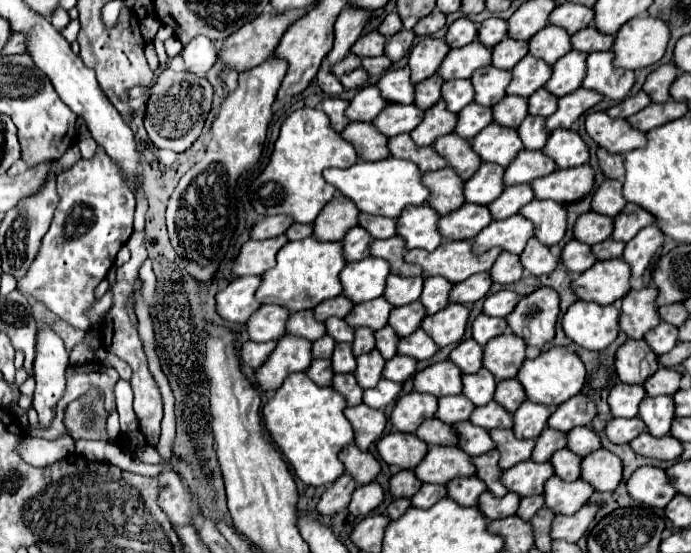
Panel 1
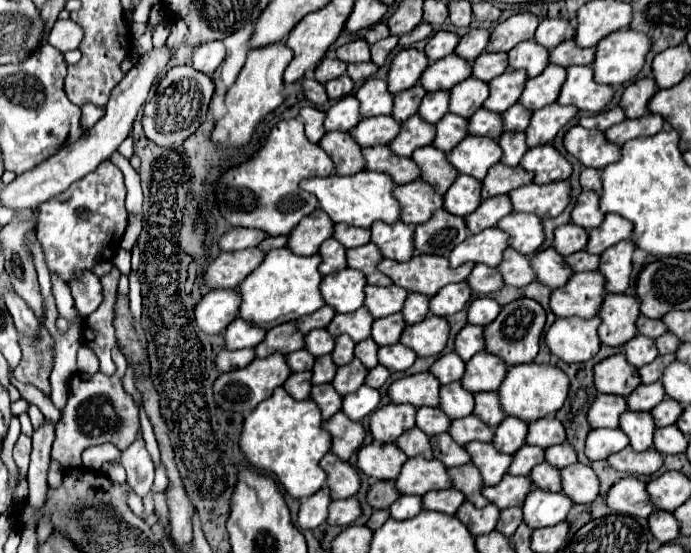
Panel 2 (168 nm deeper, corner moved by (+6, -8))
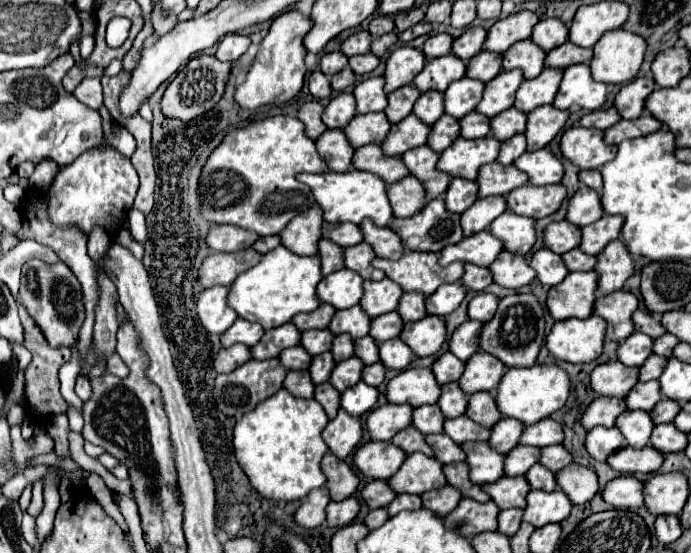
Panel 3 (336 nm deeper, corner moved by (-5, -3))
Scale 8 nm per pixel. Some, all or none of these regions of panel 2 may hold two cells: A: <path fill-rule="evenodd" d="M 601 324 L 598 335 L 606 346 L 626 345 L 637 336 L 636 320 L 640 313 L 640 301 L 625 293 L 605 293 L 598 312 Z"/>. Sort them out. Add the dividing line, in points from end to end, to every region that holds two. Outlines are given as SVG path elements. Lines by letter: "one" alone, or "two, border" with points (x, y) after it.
A: one

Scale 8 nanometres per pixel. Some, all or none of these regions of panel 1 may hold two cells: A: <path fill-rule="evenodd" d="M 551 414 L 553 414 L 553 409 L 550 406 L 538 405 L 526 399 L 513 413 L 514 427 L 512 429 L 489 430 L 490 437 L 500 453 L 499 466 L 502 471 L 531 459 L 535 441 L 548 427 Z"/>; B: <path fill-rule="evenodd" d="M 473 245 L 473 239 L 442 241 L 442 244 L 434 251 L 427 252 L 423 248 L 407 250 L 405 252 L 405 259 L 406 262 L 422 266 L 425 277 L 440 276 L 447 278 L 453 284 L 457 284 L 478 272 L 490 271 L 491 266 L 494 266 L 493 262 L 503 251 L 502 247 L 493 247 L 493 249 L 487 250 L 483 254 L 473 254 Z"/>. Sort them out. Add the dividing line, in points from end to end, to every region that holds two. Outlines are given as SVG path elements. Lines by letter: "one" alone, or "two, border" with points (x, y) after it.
A: two, border (512, 429), (519, 438), (535, 440)
B: one

